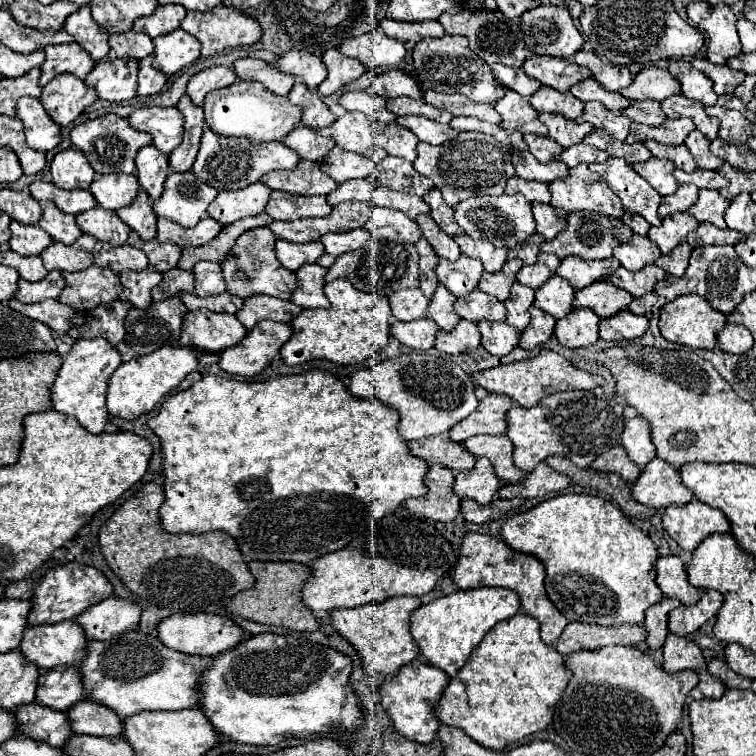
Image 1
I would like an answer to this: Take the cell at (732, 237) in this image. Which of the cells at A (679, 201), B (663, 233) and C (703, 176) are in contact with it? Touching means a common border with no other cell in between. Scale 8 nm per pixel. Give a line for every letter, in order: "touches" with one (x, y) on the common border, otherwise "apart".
A: apart
B: touches (692, 231)
C: apart

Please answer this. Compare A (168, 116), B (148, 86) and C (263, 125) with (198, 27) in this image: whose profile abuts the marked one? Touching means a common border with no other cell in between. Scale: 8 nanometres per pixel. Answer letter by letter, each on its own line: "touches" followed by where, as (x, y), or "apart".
A: apart
B: apart
C: apart

